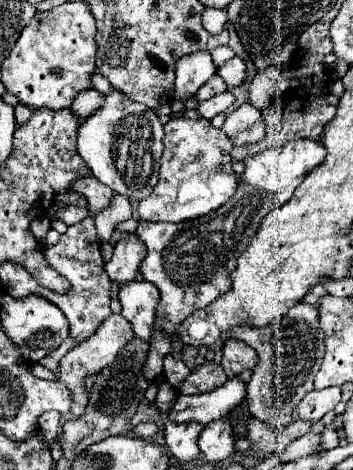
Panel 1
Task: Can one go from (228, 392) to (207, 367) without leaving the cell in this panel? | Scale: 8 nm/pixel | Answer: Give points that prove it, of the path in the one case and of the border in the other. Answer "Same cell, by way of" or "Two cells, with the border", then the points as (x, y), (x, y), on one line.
Two cells, with the border (179, 394), (200, 395), (201, 393), (208, 393), (223, 385), (228, 378)

